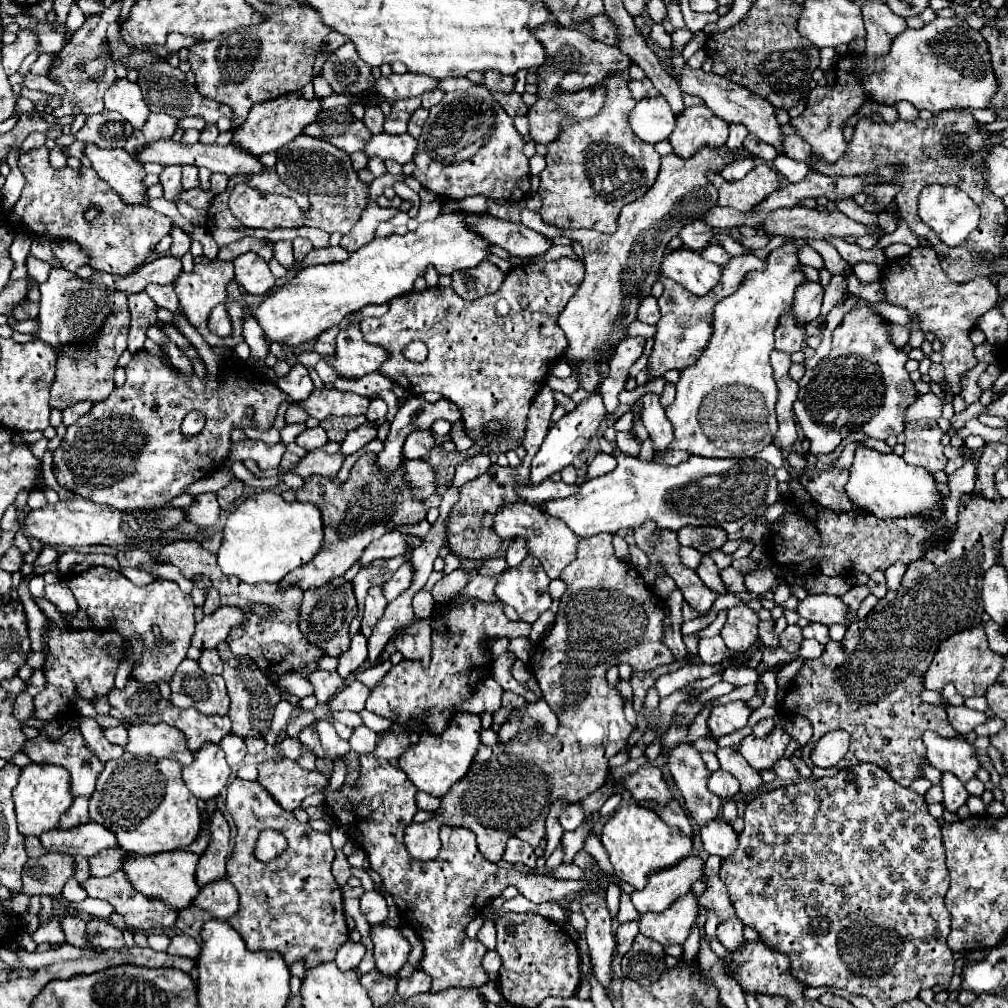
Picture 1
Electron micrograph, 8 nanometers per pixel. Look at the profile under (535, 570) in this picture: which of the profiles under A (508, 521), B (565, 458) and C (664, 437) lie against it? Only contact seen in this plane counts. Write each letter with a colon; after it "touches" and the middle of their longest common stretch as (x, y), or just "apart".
A: touches (541, 565)
B: apart
C: apart

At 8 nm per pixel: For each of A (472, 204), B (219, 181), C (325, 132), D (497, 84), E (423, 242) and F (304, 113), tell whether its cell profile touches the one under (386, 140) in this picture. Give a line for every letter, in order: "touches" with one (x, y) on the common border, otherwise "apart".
A: apart
B: apart
C: touches (366, 143)
D: apart
E: apart
F: apart

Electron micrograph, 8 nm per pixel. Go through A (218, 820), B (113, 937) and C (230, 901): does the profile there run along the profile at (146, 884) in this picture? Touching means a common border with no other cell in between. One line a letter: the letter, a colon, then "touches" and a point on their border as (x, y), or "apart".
A: touches (194, 873)
B: apart
C: touches (195, 896)

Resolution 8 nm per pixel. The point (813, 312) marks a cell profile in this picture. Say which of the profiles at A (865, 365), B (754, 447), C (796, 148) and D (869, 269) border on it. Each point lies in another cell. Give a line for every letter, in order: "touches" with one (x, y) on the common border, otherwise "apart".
A: apart
B: touches (794, 294)
C: apart
D: apart

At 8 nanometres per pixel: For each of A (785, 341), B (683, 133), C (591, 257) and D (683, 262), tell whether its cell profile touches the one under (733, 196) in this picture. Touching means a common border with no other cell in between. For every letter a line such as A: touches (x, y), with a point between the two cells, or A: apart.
A: apart
B: apart
C: touches (713, 185)
D: apart

